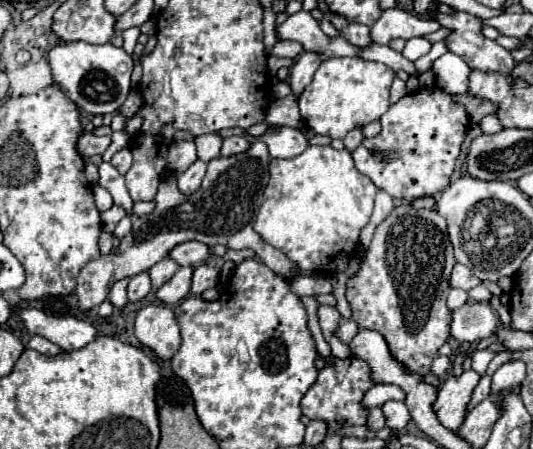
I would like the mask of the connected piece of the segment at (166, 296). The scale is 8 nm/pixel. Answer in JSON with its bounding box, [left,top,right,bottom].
[155,267,193,305]

